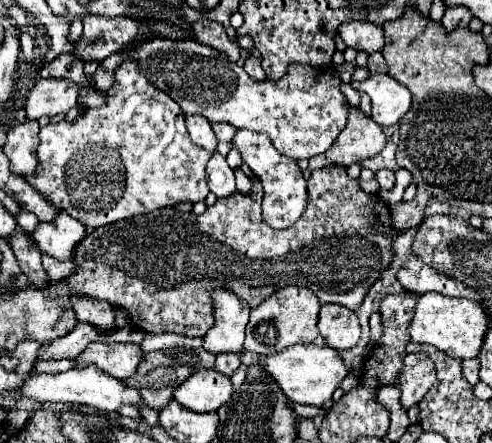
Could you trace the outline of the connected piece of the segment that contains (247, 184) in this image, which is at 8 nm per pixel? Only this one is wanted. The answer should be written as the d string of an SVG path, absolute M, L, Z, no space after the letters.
M241 168L234 171L236 179L236 189L242 194L250 194L252 192L252 186L249 178L243 173Z

